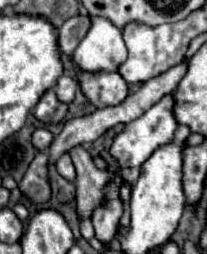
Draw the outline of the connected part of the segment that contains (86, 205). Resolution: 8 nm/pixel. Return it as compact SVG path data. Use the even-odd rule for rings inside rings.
M75 146L69 150L69 156L73 160L73 166L77 170L77 214L79 216L91 216L95 206L101 204L103 198L103 186L107 184L107 178L111 178L109 172L99 170L93 164L93 158L89 152L81 146Z

